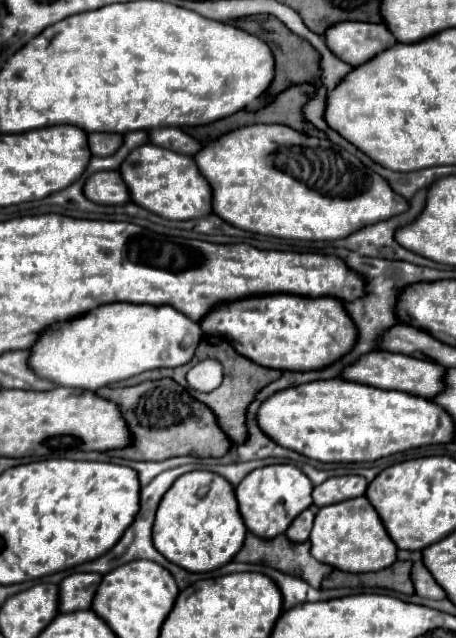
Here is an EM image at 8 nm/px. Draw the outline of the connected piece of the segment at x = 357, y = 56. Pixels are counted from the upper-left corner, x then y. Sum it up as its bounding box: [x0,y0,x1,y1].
[326,21,398,67]

